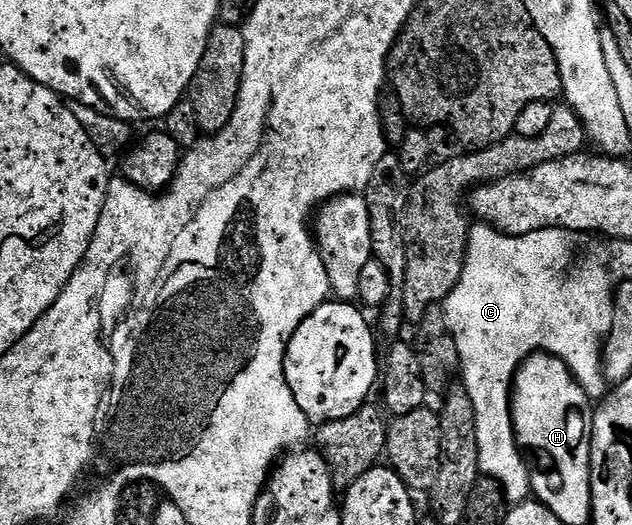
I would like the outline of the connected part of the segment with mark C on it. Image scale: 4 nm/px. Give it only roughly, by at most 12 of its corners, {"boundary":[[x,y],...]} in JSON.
{"boundary":[[477,222],[442,304],[480,470],[532,490],[512,380],[556,355],[610,390],[612,271],[573,232]]}

